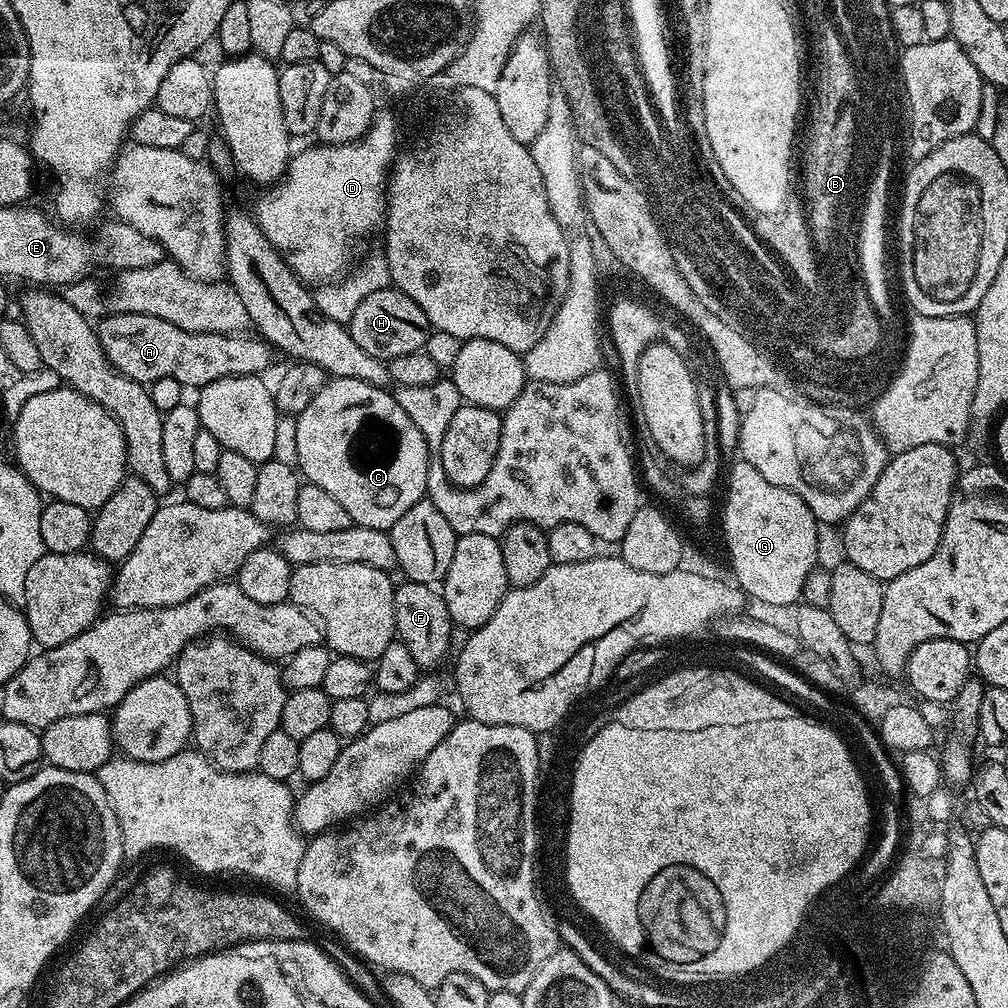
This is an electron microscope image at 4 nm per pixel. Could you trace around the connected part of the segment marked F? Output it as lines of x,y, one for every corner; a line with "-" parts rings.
405,579
404,584
395,585
392,597
394,598
394,622
396,636
410,650
414,662
422,670
432,670
435,664
440,664
447,658
452,648
453,623
450,610
446,610
443,595
431,584
419,584

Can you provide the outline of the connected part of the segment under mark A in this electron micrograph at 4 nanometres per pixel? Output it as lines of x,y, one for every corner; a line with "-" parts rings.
137,312
108,314
101,324
95,325
95,330
108,361
126,378
134,378
134,382
145,386
152,386
155,380
177,380
199,390
218,378
260,376
274,357
268,341
256,334
187,332
162,322
162,318

